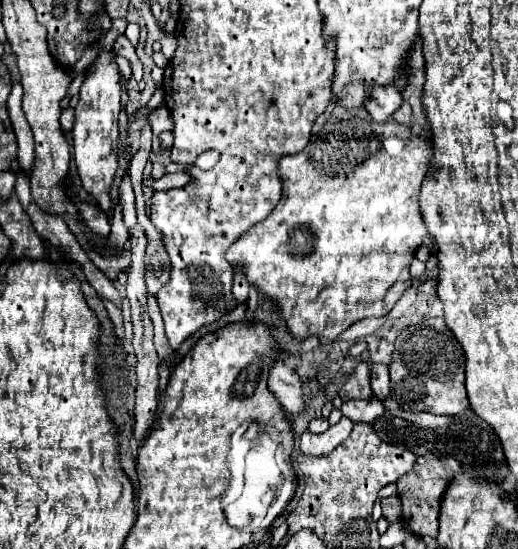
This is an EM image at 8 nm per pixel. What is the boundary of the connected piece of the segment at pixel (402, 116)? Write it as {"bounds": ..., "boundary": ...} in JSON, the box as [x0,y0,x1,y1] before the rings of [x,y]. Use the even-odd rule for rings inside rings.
{"bounds":[393,103,411,125],"boundary":[[[403,103],[395,113],[393,113],[393,119],[397,121],[397,123],[401,123],[401,125],[411,125],[411,107],[409,107],[409,103]]]}

